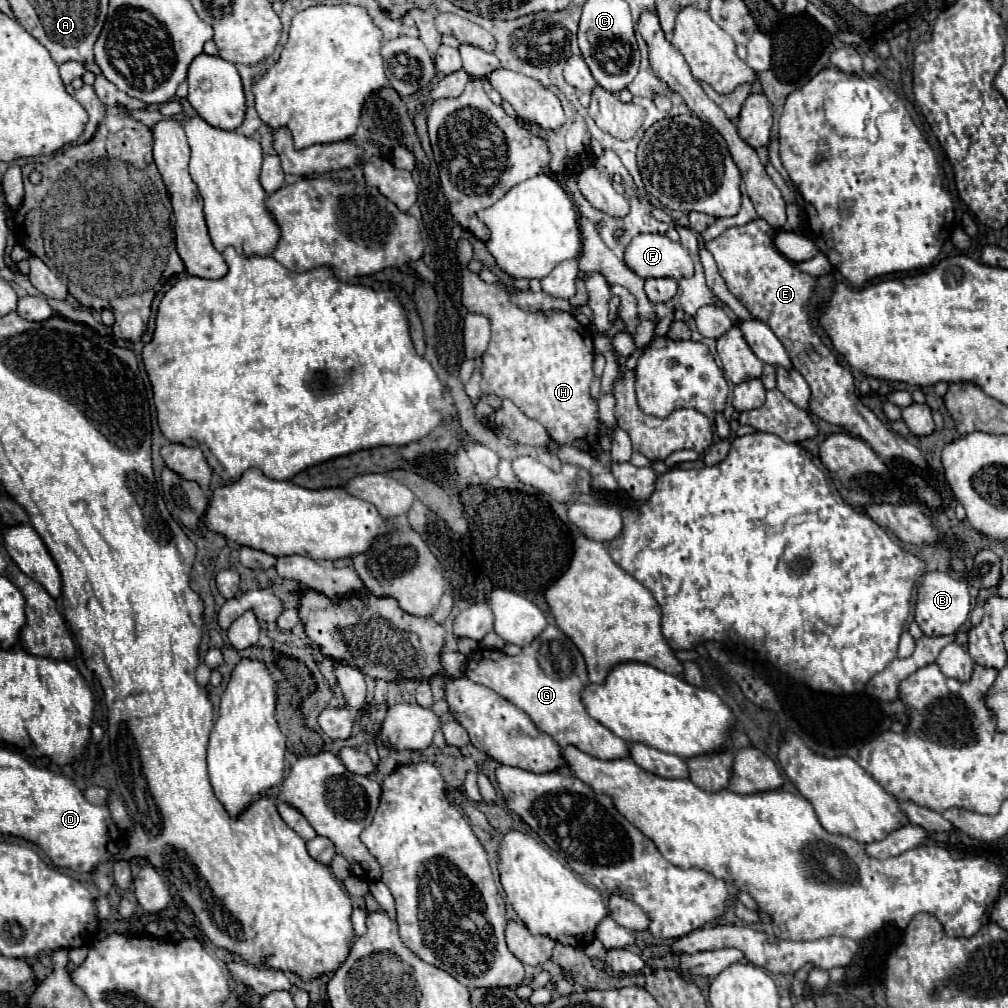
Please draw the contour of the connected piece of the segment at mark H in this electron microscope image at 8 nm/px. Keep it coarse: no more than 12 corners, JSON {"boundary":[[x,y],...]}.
{"boundary":[[466,265],[462,305],[490,319],[482,393],[558,445],[598,449],[592,335],[524,311]]}

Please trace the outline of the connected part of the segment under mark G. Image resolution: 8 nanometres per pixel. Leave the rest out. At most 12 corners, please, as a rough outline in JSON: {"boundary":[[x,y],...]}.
{"boundary":[[548,625],[520,655],[472,653],[490,687],[562,749],[628,757],[580,703],[576,645]]}

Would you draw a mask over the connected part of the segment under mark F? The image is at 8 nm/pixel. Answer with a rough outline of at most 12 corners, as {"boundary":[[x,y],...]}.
{"boundary":[[658,233],[634,237],[624,261],[642,279],[688,279],[694,255]]}

